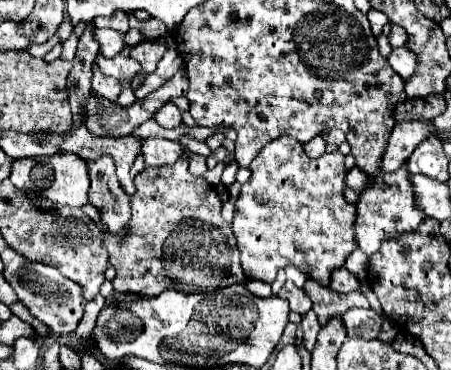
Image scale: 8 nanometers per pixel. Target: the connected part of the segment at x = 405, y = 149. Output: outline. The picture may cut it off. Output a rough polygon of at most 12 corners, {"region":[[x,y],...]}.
{"region":[[424,121],[394,125],[382,173],[398,171],[418,141],[432,135]]}

